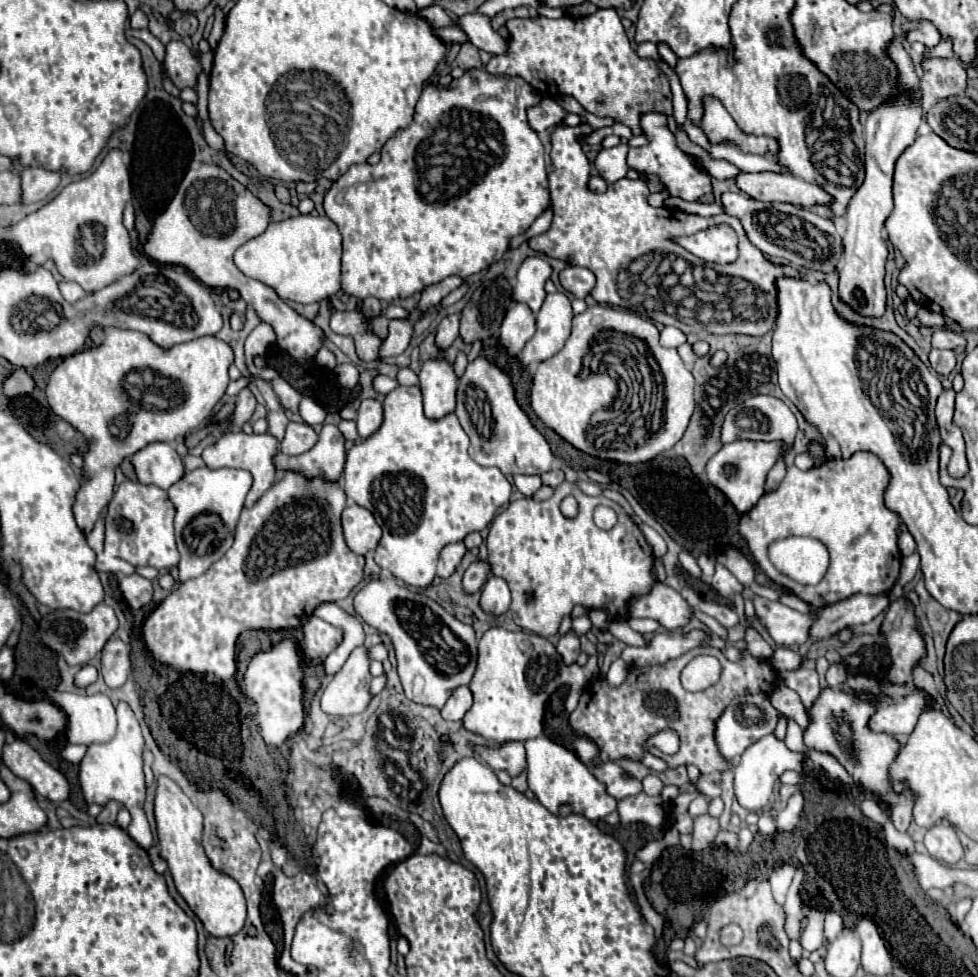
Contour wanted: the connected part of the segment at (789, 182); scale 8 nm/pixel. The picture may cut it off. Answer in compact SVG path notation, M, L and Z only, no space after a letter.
M740 171L734 177L738 189L742 193L746 193L748 197L756 199L756 201L786 201L786 203L794 203L794 205L828 205L832 201L832 197L818 185L806 183L800 177L794 177L792 173L772 173L772 171L764 171L764 173L748 173L748 171Z

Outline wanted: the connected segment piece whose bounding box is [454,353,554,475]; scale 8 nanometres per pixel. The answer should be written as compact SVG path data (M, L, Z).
M484 353L470 361L466 373L460 377L454 413L470 437L468 453L478 465L494 465L504 475L542 475L544 471L552 469L554 455L550 445L546 437L532 425L530 417L520 409L512 387L512 377Z

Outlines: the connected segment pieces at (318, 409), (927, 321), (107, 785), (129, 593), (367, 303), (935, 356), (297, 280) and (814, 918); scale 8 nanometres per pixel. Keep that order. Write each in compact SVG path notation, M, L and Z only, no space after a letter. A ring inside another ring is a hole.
M302 397L302 401L300 401L300 415L302 415L302 419L308 425L316 425L316 423L324 423L326 411L312 397Z
M921 307L917 314L917 318L920 320L922 326L933 328L944 326L944 316L938 313L926 309L926 307Z
M120 703L116 707L116 713L118 713L116 737L108 743L88 747L88 755L80 763L80 787L82 787L86 803L104 805L106 801L114 799L114 801L126 805L126 809L132 815L132 823L127 828L127 833L140 847L150 849L154 837L152 837L148 819L142 809L142 803L144 803L144 771L142 771L142 767L144 767L144 757L142 757L144 737L142 737L138 719L134 717L134 711L126 703Z
M138 573L120 579L120 591L122 591L126 603L132 609L140 609L140 607L148 605L152 601L152 595L154 595L152 581L142 577L142 575L138 575Z
M374 297L367 298L363 301L362 312L367 319L374 318L381 311L381 303Z
M930 349L928 359L930 359L932 369L940 375L950 375L956 367L956 355L950 349L942 349L942 351L940 349Z
M298 215L280 223L272 221L260 237L250 239L234 253L234 263L244 275L274 287L286 301L316 303L341 289L342 235L328 217L320 215ZM280 267L286 267L282 277Z
M812 907L812 913L808 915L808 927L802 935L802 947L804 951L814 951L822 945L824 939L824 909Z

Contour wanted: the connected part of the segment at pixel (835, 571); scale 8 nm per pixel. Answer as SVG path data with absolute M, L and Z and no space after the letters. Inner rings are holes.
M858 451L848 459L826 459L808 471L788 467L780 487L760 497L752 511L740 519L740 533L762 567L762 571L778 585L790 589L812 607L826 607L856 593L888 593L900 571L898 527L900 515L884 503L884 491L890 473L884 463L870 451ZM808 535L820 539L830 551L830 567L816 585L802 585L780 573L768 559L770 543L790 537Z

